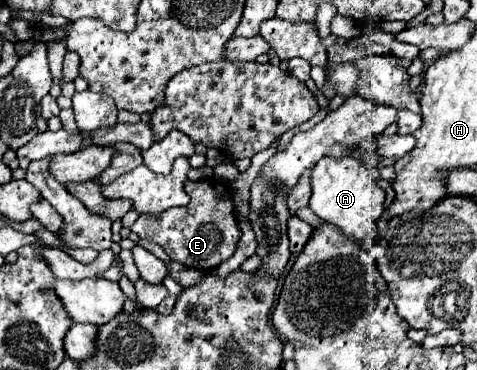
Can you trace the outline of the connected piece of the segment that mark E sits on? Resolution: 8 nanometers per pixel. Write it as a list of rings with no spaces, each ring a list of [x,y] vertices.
[[[212,178],[198,180],[198,182],[188,180],[184,190],[190,196],[188,206],[170,208],[160,216],[142,214],[130,230],[136,232],[142,240],[162,246],[164,252],[174,262],[180,262],[184,266],[198,268],[198,270],[214,270],[234,254],[242,234],[236,220],[236,212],[234,212],[232,192],[224,184]]]

